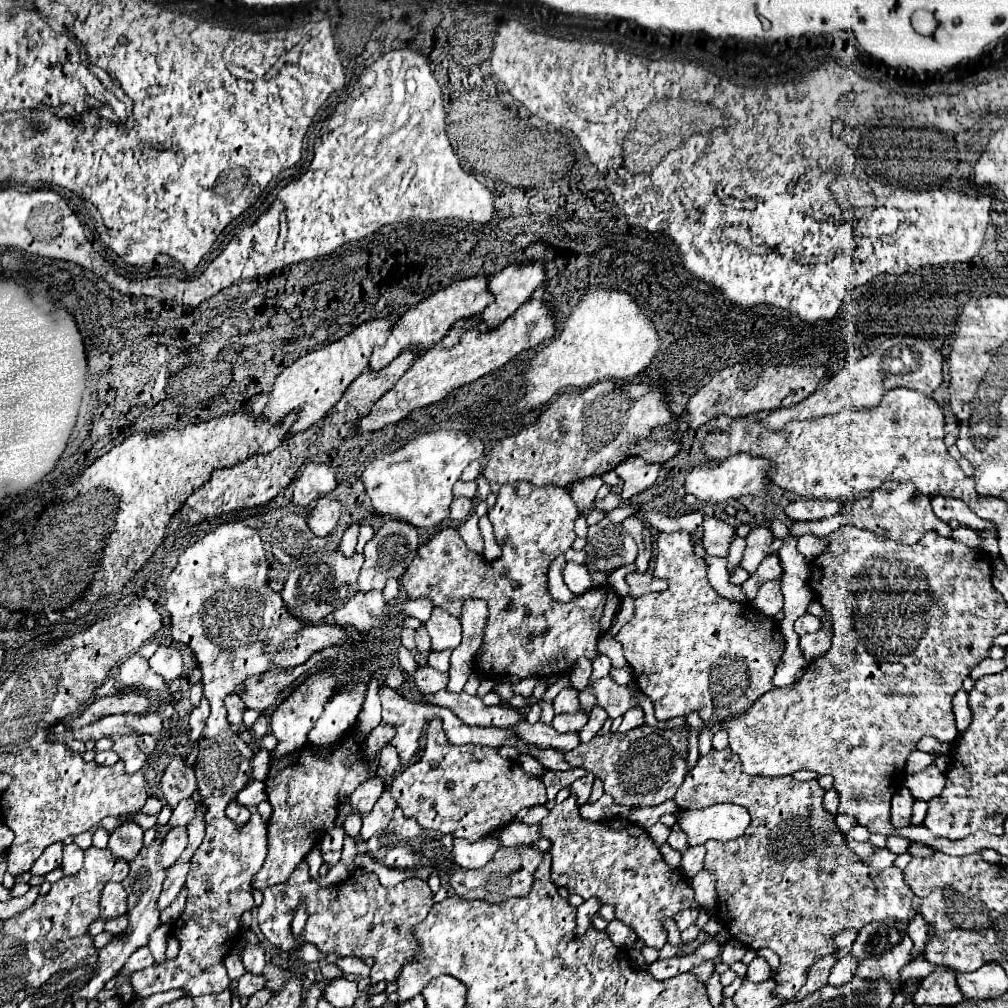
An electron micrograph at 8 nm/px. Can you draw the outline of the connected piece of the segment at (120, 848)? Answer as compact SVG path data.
M123 823L109 835L111 853L123 861L131 861L143 847L143 829L137 823Z

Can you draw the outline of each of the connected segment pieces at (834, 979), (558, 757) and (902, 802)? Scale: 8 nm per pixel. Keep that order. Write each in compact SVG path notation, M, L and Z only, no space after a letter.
M847 955L847 957L839 959L837 965L831 969L829 985L841 987L841 985L845 985L853 975L855 975L855 959L853 959L851 955Z
M529 745L529 749L531 749L531 755L539 757L539 761L541 761L545 767L549 767L549 769L561 769L561 771L571 769L571 767L565 763L565 759L563 759L563 751L557 751L557 749L539 749L539 747L535 747L535 745Z
M901 787L895 795L893 795L893 801L891 801L891 827L895 831L901 831L903 827L909 825L909 819L911 819L911 807L913 807L913 797L911 793Z

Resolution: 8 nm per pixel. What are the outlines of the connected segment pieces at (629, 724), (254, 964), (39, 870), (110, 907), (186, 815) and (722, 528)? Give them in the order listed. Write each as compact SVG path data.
M631 707L625 715L623 715L623 723L619 725L619 731L625 733L629 729L635 729L639 725L645 723L645 715L643 715L643 709L641 707Z
M241 941L241 947L243 947L243 965L249 973L253 975L263 975L263 967L265 967L265 953L261 947L255 947L255 945L249 945L245 941Z
M55 843L47 851L43 851L43 855L31 867L31 875L45 875L45 873L53 871L55 867L59 867L61 865L61 851L63 851L63 843Z
M107 883L101 897L101 915L105 919L119 917L127 911L127 891L121 883Z
M187 797L183 801L179 801L179 805L173 809L173 817L165 826L156 824L157 831L160 835L165 836L173 827L185 827L193 817L195 817L195 809L197 809L197 801L195 797Z
M705 515L703 529L705 529L705 537L703 537L705 551L707 551L709 555L727 557L729 545L731 545L731 541L733 541L733 537L735 537L735 529L729 527L727 523L715 519L715 517L709 517L709 515Z

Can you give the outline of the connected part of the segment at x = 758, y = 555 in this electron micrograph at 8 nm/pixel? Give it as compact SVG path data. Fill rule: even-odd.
M759 527L751 529L751 533L747 535L747 547L745 547L741 567L747 573L755 573L755 569L759 567L763 557L777 553L782 544L783 541L777 539L769 529L759 529Z

